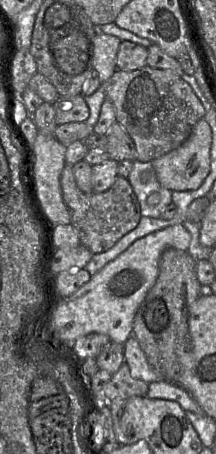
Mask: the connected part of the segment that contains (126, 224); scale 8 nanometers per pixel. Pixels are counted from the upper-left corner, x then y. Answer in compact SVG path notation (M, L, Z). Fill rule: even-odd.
M66 165L60 177L63 200L70 213L71 225L76 230L81 245L93 254L112 248L125 234L136 228L140 218L140 204L127 178L117 176L114 184L101 193L84 193L76 185L73 167Z

